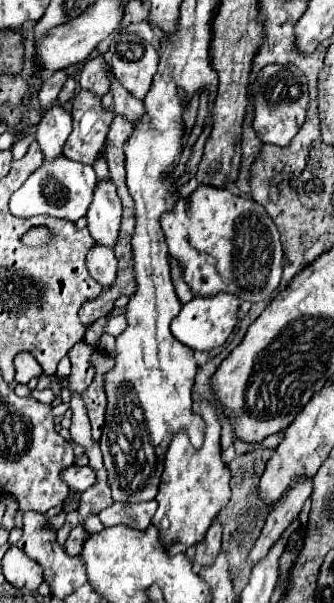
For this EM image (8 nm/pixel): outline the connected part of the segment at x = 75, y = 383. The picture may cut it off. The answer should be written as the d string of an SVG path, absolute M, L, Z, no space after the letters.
M76 344L68 352L71 361L71 374L69 374L69 388L71 390L83 392L91 384L95 370L91 368L89 358L95 350L96 348L90 347L88 344Z

